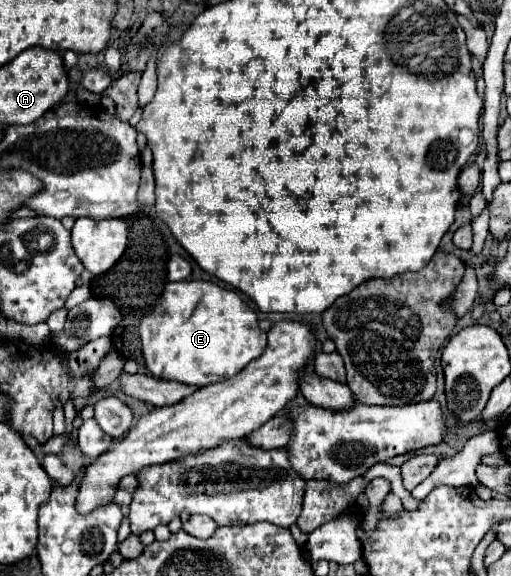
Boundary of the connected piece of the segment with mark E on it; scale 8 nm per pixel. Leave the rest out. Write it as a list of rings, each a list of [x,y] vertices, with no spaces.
[[[201,279],[167,283],[161,301],[143,317],[139,325],[139,335],[141,335],[145,365],[153,377],[197,385],[197,387],[205,387],[237,375],[247,363],[257,359],[267,347],[267,333],[259,329],[255,311],[235,291],[223,289],[215,283]]]

